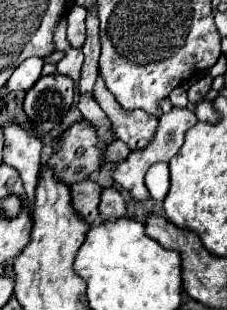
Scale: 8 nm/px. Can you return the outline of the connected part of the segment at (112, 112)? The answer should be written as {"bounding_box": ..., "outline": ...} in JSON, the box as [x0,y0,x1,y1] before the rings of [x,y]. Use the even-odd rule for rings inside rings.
{"bounding_box":[94,77,158,151],"outline":[[[98,77],[94,85],[94,99],[112,121],[116,137],[122,139],[130,147],[130,151],[138,151],[154,139],[158,119],[152,115],[146,115],[144,111],[122,109],[114,99],[114,95],[110,95],[110,91],[106,89],[102,77]]]}

